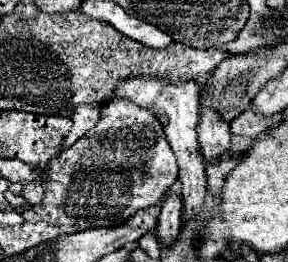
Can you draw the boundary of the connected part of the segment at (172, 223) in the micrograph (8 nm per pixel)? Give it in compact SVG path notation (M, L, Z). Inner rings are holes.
M172 191L172 193L168 193L168 197L162 205L158 225L156 225L160 241L172 243L178 237L180 227L182 227L182 195Z

